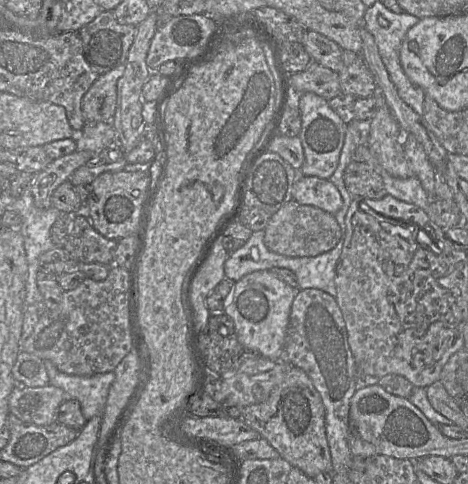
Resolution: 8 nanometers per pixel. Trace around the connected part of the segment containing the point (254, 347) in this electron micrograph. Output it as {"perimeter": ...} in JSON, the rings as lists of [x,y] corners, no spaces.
{"perimeter":[[[271,270],[254,271],[235,282],[233,298],[224,313],[233,320],[237,339],[246,350],[274,362],[279,360],[287,334],[291,306],[298,291],[298,288],[291,287]]]}

